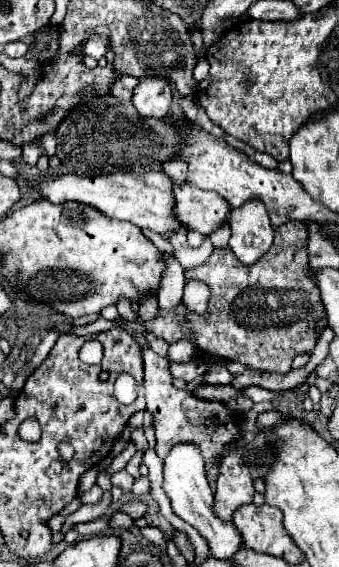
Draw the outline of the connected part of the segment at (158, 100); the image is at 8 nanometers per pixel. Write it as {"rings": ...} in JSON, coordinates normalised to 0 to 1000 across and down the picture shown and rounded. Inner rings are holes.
{"rings":[[[419,138],[401,152],[389,183],[413,208],[484,208],[507,183],[507,159],[484,138]]]}

